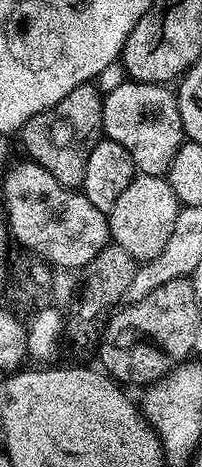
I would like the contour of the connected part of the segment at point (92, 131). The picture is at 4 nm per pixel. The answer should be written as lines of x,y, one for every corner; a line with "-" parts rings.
88,83
73,87
61,103
33,115
19,130
18,140
23,140
23,149
30,160
35,161
57,183
61,183
67,189
79,189
85,179
85,163
89,163
89,155
93,147
104,136
103,131
103,98
98,84

